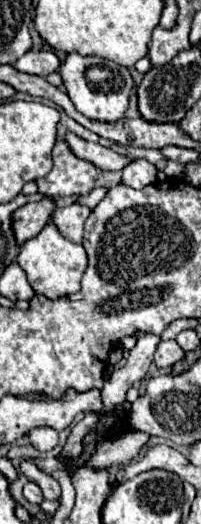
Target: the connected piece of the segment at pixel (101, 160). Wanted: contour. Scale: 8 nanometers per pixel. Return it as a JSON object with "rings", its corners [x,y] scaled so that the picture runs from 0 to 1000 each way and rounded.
{"rings":[[[328,252],[318,260],[299,260],[299,267],[318,267],[338,275],[338,282],[358,282],[368,298],[438,305],[488,324],[607,324],[647,309],[637,298],[597,298],[597,294],[557,290],[547,282],[517,282],[507,275],[428,271],[428,267],[388,263],[368,252]]]}

